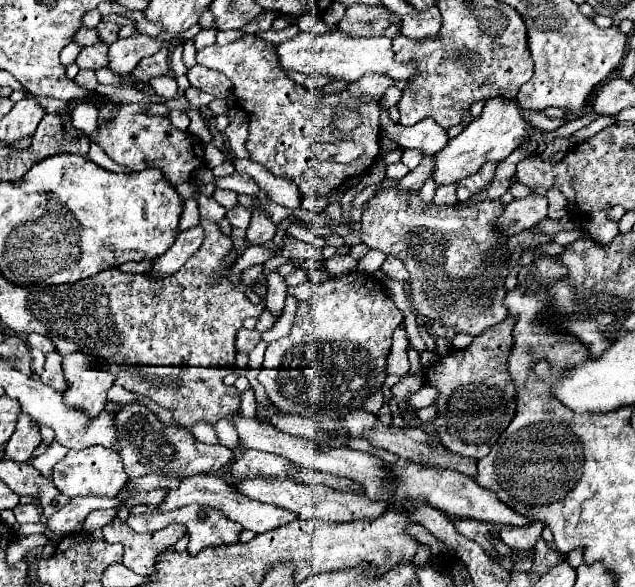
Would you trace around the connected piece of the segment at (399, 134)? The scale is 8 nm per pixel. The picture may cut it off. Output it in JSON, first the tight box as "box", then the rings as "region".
{"box":[385,118,449,156],"region":[[[423,118],[413,126],[401,126],[401,124],[389,122],[385,126],[385,136],[393,138],[401,148],[417,148],[425,156],[431,156],[443,150],[449,142],[447,130],[441,128],[431,118]]]}

